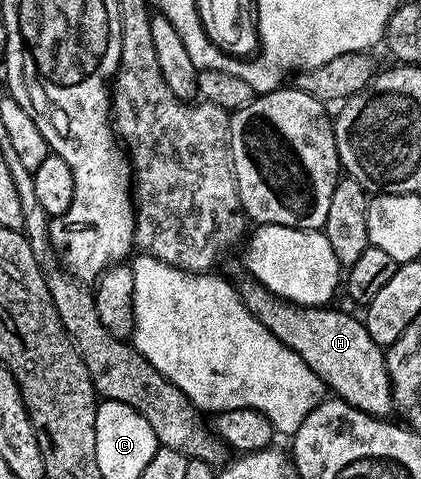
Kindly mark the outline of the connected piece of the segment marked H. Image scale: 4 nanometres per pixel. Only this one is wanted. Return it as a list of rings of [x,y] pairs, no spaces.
[[[247,275],[241,277],[241,281],[238,281],[238,292],[244,301],[244,306],[246,306],[246,308],[250,310],[250,312],[257,319],[259,319],[259,321],[262,322],[262,324],[264,324],[264,326],[268,328],[270,332],[274,334],[283,345],[290,347],[290,351],[297,353],[297,355],[308,364],[310,371],[314,371],[314,375],[318,375],[321,381],[324,382],[325,386],[327,386],[331,392],[332,389],[334,392],[336,392],[333,394],[335,394],[339,400],[350,403],[358,411],[368,413],[372,417],[387,418],[389,416],[388,412],[390,414],[393,412],[394,406],[392,403],[392,384],[390,383],[390,375],[388,374],[388,358],[386,356],[385,350],[381,347],[381,345],[374,343],[374,339],[370,339],[370,331],[366,331],[364,322],[359,316],[351,317],[350,314],[343,313],[343,311],[340,309],[332,309],[333,307],[309,307],[306,305],[294,305],[290,301],[282,301],[279,297],[275,297],[269,289],[262,287],[254,278]]]

